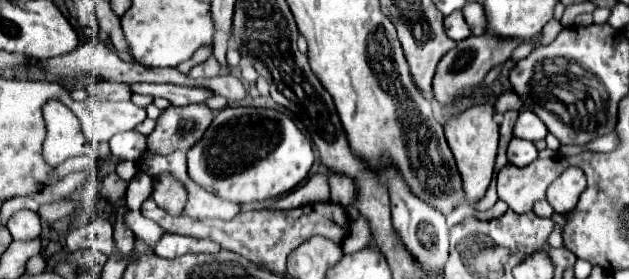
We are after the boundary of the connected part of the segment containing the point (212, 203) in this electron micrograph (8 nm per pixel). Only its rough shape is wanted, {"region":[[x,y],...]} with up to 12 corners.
{"region":[[188,188],[194,216],[230,220],[240,206],[220,200],[204,188]]}

